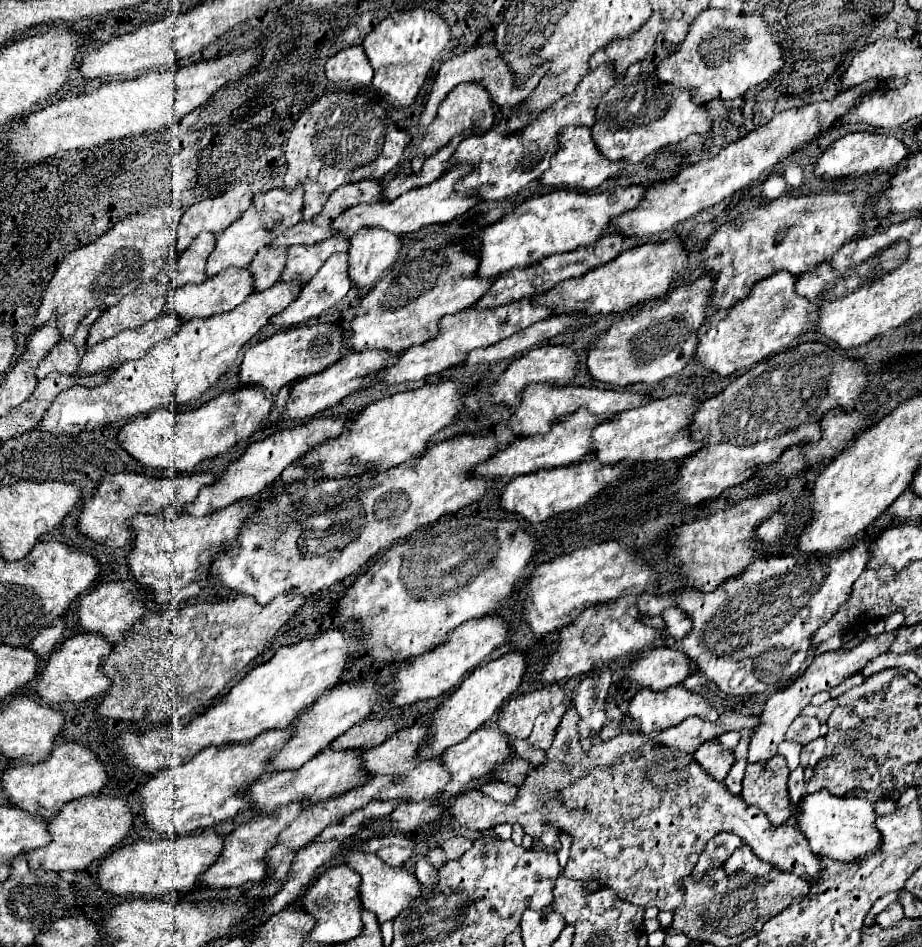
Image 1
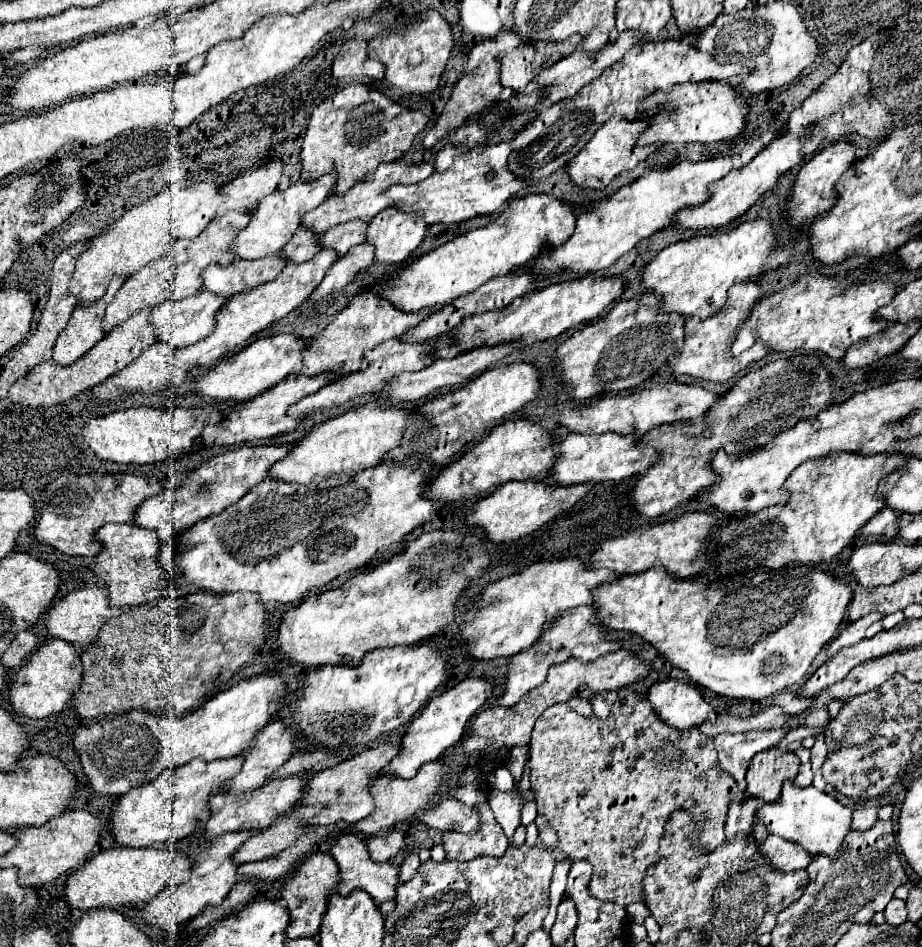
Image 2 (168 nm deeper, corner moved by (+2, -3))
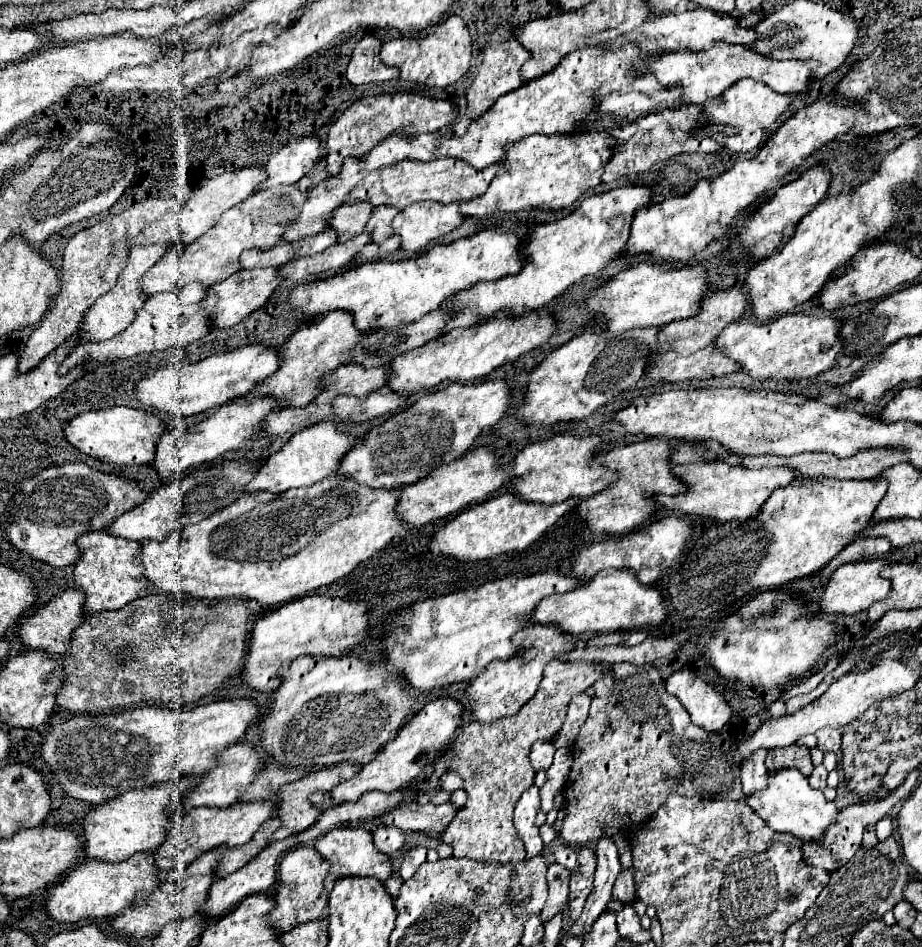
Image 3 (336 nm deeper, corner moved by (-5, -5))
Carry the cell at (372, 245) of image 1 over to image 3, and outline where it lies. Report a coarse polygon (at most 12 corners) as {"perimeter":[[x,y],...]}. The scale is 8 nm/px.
{"perimeter":[[459,203],[409,205],[393,221],[403,249],[421,251],[463,223]]}

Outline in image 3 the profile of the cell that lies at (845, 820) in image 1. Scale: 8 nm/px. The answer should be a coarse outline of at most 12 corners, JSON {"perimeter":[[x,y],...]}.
{"perimeter":[[799,769],[745,797],[777,833],[823,841],[839,809]]}

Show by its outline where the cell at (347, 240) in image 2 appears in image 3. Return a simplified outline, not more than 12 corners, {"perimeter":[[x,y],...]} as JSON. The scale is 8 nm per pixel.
{"perimeter":[[381,205],[373,211],[367,229],[373,243],[393,235],[391,221],[399,209]]}

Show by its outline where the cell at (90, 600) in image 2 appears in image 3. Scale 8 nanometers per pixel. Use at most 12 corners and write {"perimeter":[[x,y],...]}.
{"perimeter":[[83,591],[55,595],[21,619],[25,649],[63,655],[83,619]]}

